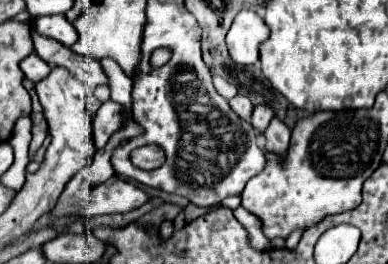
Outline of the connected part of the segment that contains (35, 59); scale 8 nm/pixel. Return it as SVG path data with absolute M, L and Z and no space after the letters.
M30 53L30 55L20 63L20 67L22 67L24 75L26 75L30 81L34 81L34 83L42 81L44 75L52 71L52 67L50 67L46 61L42 61L36 53Z

